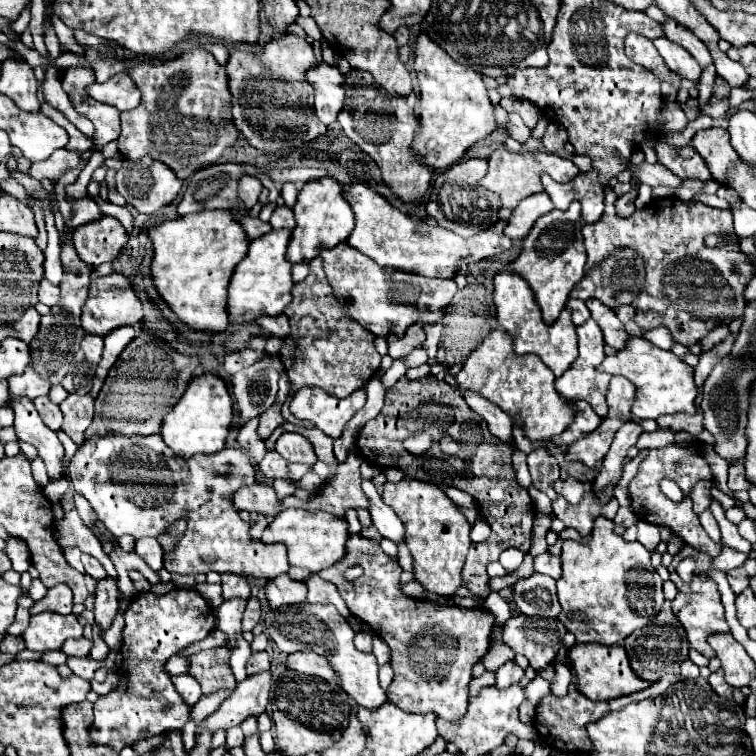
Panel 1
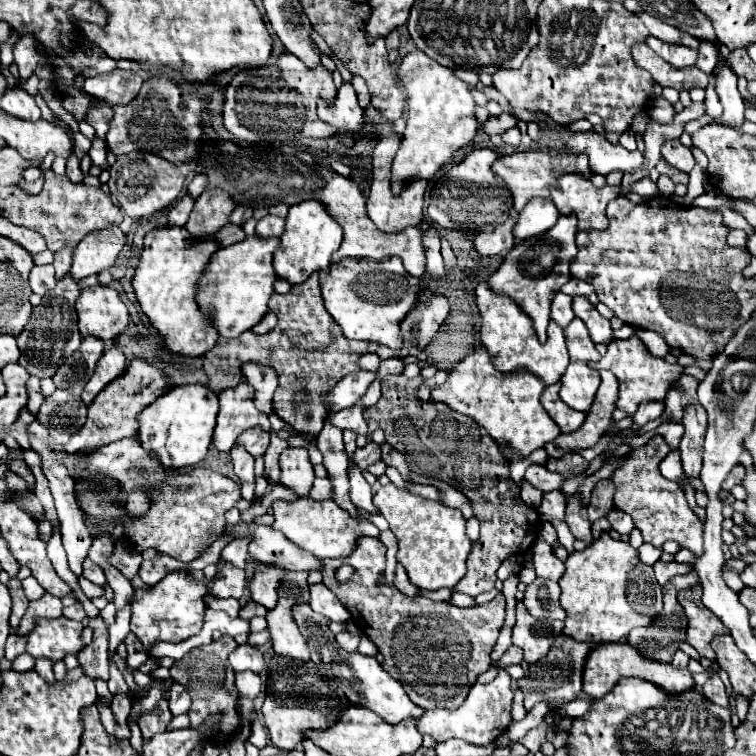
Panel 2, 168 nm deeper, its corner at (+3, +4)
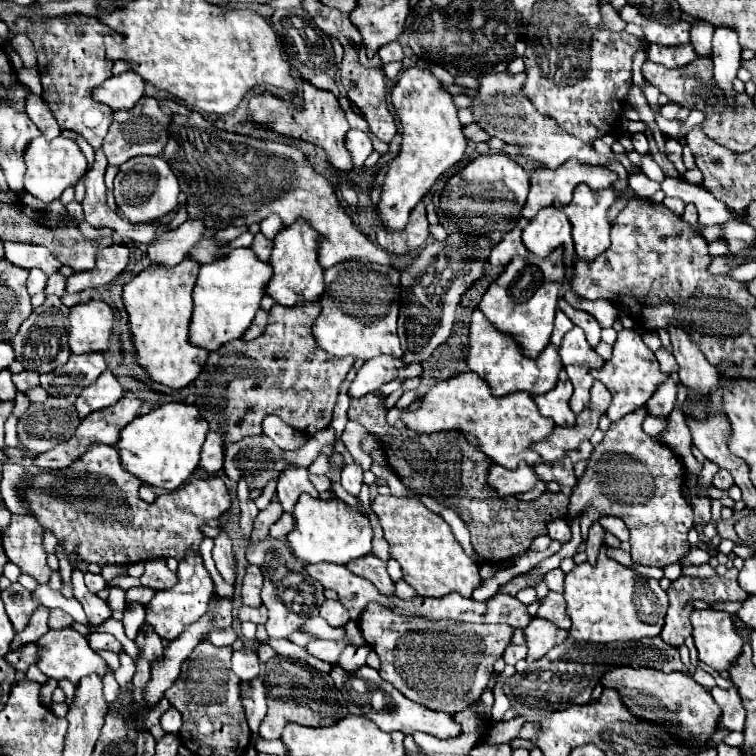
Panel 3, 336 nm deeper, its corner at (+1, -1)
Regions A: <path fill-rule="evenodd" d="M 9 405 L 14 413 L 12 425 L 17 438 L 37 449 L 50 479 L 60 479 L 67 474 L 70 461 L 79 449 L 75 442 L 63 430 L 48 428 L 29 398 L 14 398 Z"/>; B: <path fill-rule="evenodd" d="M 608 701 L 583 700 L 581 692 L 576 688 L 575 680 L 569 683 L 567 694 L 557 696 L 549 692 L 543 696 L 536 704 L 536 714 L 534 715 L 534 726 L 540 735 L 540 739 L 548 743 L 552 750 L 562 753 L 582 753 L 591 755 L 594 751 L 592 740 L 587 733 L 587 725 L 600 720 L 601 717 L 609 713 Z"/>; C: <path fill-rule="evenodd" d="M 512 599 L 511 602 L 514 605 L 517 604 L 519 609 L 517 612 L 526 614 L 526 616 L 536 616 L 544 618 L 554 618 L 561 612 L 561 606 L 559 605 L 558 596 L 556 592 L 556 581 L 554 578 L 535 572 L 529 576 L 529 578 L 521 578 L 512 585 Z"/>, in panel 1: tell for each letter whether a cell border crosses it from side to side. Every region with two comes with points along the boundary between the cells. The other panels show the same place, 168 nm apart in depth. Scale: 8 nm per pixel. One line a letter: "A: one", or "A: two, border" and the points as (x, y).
A: two, border (57, 431), (56, 437), (63, 447), (60, 464), (61, 469), (65, 473)
B: one
C: one

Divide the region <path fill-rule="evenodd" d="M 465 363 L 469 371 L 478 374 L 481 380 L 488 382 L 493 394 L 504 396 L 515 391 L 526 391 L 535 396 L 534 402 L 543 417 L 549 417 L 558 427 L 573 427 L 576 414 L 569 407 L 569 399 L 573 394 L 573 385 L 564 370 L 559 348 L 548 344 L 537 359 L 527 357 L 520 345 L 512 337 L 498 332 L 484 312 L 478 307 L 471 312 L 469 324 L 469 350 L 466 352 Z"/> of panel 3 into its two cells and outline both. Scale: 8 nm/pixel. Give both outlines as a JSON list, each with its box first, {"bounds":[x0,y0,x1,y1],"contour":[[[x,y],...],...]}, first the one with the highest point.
[{"bounds":[465,307,564,396],"contour":[[[478,307],[471,312],[469,350],[466,352],[465,363],[469,371],[478,374],[481,380],[488,382],[488,386],[496,396],[509,395],[515,391],[526,391],[533,396],[543,395],[556,387],[559,373],[564,370],[559,348],[548,344],[537,359],[527,357],[520,345],[513,341],[512,337],[498,332]]]},{"bounds":[534,371,576,427],"contour":[[[566,371],[559,373],[556,387],[543,395],[535,396],[534,402],[543,417],[549,417],[558,427],[573,427],[576,414],[569,407],[569,399],[573,394],[573,385]]]}]

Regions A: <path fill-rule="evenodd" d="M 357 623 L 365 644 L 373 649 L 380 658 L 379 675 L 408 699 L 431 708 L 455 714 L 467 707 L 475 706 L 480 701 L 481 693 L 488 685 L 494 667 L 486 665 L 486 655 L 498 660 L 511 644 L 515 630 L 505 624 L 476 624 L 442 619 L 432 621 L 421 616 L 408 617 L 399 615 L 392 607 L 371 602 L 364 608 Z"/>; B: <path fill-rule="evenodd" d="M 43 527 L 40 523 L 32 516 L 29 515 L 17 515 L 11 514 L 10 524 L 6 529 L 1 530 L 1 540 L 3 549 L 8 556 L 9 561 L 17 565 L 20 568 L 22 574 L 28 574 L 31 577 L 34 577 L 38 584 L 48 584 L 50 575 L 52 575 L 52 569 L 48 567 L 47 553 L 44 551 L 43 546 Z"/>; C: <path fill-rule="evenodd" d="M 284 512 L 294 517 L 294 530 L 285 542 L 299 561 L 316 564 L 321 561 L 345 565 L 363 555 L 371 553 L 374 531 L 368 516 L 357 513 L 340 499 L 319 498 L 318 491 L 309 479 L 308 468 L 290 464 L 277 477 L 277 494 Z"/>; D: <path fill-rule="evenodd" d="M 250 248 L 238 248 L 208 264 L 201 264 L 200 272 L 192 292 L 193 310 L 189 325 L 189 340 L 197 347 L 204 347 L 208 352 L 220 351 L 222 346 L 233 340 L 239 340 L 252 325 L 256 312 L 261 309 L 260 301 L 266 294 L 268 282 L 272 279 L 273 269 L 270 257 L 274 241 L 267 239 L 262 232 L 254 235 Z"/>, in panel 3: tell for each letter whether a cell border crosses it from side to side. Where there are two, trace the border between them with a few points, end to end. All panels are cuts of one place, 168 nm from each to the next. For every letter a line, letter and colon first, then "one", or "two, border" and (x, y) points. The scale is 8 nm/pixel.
A: one
B: one
C: two, border (318, 498), (303, 493), (297, 499), (291, 514)
D: two, border (248, 248), (258, 257), (268, 262)

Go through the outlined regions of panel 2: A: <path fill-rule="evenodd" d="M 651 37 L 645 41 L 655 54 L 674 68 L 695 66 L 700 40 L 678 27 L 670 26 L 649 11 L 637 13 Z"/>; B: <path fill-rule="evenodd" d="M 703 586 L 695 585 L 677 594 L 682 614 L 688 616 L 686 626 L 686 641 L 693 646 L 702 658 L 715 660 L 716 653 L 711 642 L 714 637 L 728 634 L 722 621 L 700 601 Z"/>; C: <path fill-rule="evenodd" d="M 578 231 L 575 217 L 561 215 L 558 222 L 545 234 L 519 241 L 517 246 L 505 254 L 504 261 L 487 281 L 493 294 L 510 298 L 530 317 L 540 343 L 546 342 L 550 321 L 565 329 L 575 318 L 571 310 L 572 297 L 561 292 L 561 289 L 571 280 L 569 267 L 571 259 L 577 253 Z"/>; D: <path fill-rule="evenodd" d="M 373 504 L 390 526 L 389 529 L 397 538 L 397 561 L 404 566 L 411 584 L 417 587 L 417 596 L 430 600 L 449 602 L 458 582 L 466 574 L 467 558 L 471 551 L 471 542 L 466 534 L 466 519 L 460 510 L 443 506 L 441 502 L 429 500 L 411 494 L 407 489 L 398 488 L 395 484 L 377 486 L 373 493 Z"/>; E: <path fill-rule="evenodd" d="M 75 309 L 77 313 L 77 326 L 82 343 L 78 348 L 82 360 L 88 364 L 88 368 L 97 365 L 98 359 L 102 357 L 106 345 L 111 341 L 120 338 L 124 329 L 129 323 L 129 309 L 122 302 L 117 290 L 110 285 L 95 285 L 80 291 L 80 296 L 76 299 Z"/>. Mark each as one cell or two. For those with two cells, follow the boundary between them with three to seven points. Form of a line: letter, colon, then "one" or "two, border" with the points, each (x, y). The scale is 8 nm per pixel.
A: two, border (651, 37), (657, 37), (675, 44), (683, 44), (696, 51)
B: one
C: two, border (560, 292), (558, 291), (550, 302), (549, 318), (551, 320)
D: two, border (418, 588), (435, 590), (448, 587), (453, 590)
E: two, border (82, 339), (87, 336), (98, 337), (106, 344)

